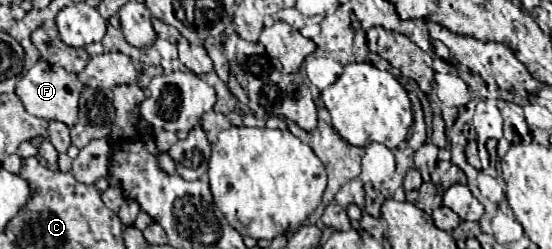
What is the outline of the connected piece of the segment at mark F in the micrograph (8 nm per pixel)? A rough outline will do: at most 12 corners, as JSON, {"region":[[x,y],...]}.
{"region":[[40,59],[16,83],[26,111],[76,125],[82,83]]}

